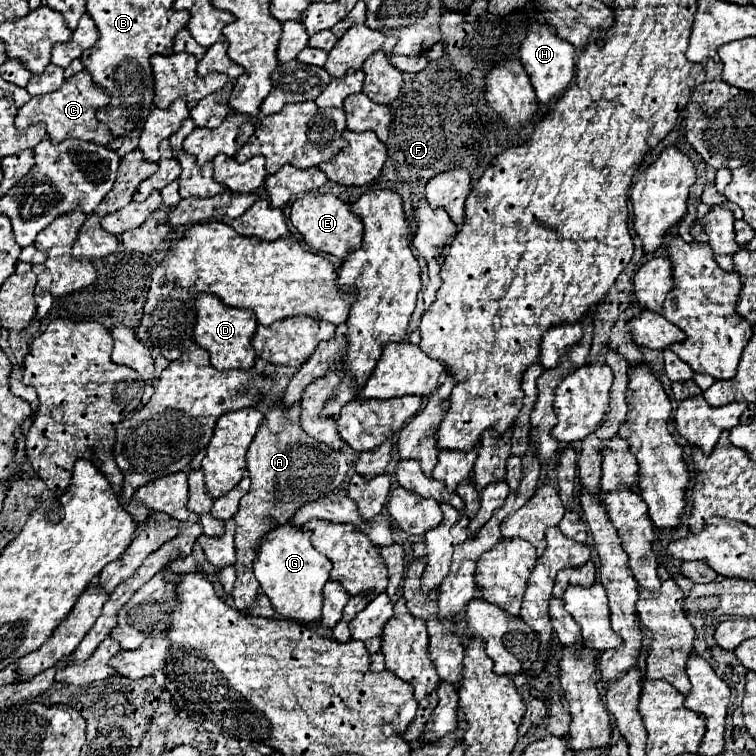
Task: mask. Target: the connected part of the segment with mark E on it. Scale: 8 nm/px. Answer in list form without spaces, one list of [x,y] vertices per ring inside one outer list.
[[[302,194],[294,200],[290,208],[290,222],[294,228],[302,234],[302,238],[312,246],[314,252],[332,254],[336,258],[344,258],[348,252],[358,250],[362,242],[362,222],[360,218],[350,210],[348,204],[344,204],[340,198],[332,194]]]

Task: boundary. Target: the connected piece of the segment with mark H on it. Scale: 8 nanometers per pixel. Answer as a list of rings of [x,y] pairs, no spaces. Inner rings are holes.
[[[532,22],[532,26],[528,26],[528,34],[524,38],[524,42],[520,44],[520,62],[524,64],[532,88],[536,92],[536,98],[540,104],[548,104],[552,102],[556,96],[560,96],[568,84],[574,78],[574,46],[566,40],[560,40],[548,24],[540,24],[540,22]]]

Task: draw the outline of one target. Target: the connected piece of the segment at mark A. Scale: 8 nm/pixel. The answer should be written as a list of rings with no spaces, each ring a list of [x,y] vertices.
[[[300,402],[290,408],[292,410],[284,430],[272,432],[268,428],[268,420],[264,420],[246,454],[246,470],[252,484],[248,494],[240,500],[238,512],[234,514],[236,566],[240,566],[240,572],[252,570],[260,540],[274,526],[272,522],[266,522],[266,518],[276,520],[276,526],[286,524],[302,504],[332,494],[348,472],[348,460],[342,450],[332,450],[330,446],[324,446],[322,442],[316,442],[304,434],[300,428]]]

